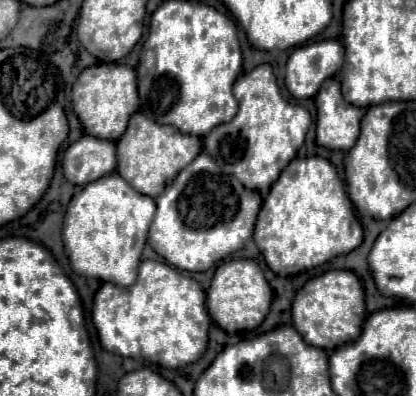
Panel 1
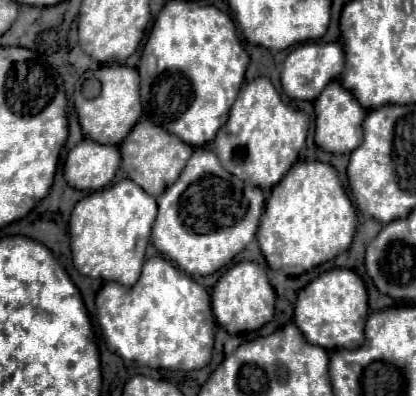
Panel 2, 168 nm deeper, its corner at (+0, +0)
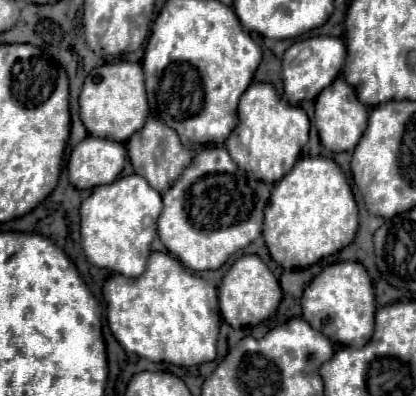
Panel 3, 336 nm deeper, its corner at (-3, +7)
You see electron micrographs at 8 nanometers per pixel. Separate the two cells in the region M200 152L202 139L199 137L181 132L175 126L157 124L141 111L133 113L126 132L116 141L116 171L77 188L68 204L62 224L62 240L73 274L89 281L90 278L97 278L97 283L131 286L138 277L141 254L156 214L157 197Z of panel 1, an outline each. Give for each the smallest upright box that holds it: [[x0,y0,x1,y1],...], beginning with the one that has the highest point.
[[116,111,200,199],[62,171,156,287]]

